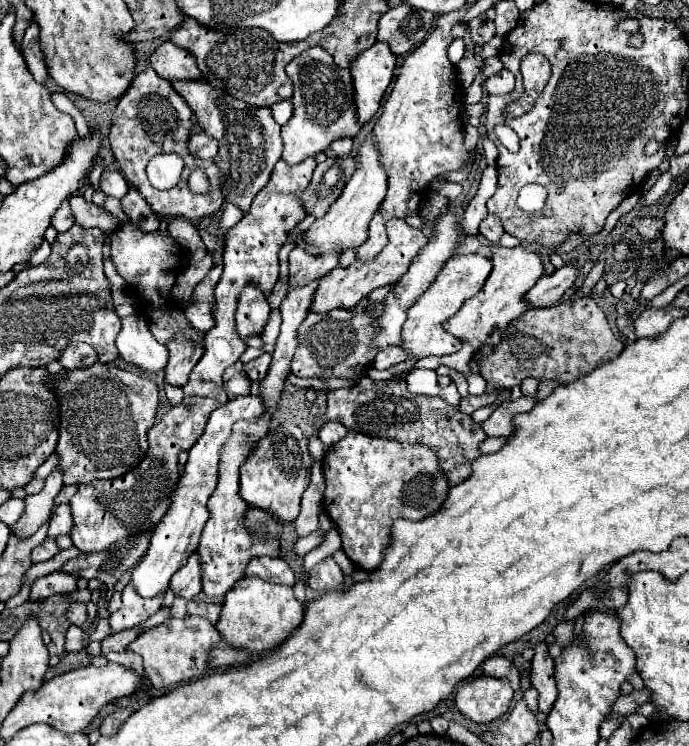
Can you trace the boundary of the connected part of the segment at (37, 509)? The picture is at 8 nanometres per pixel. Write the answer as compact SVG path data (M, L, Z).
M55 468L45 478L43 490L35 496L25 498L25 512L13 524L11 532L15 532L17 536L31 536L31 532L35 532L35 528L39 528L39 524L47 522L53 512L53 500L61 488L63 488L63 472L61 472L61 468Z

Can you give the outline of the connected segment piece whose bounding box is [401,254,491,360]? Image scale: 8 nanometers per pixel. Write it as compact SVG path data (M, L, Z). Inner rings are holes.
M459 254L445 262L445 266L439 270L439 276L433 280L431 288L427 288L427 292L423 292L423 296L407 310L407 322L401 332L401 348L407 352L407 358L421 360L427 356L445 356L461 350L461 342L455 336L443 332L443 322L451 318L463 306L465 300L469 300L483 288L489 272L491 262L479 254Z

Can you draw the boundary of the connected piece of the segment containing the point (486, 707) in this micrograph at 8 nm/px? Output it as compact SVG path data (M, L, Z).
M479 676L465 682L455 696L459 712L477 724L499 720L511 708L511 700L513 690L509 680L491 676Z

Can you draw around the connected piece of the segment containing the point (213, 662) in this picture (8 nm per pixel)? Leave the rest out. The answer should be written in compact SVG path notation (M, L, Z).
M187 616L181 620L171 618L167 624L159 624L159 628L147 628L147 632L143 632L143 636L137 636L127 646L127 650L137 652L143 658L145 672L155 688L171 688L215 670L247 664L249 660L249 654L245 650L227 646L217 628L199 616Z

